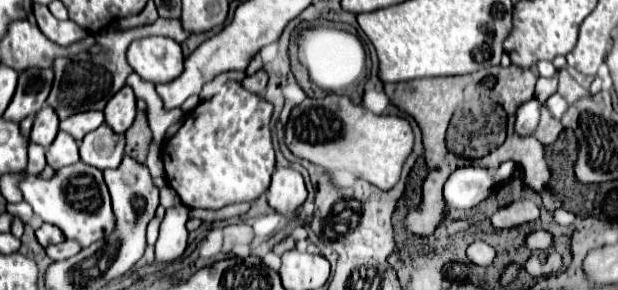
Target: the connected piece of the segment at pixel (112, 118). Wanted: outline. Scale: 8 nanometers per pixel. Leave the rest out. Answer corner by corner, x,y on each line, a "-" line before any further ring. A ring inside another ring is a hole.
129,85
123,87
123,91
119,91
103,109
105,113
105,123
115,131
115,133
125,133
135,119
135,95
133,89

